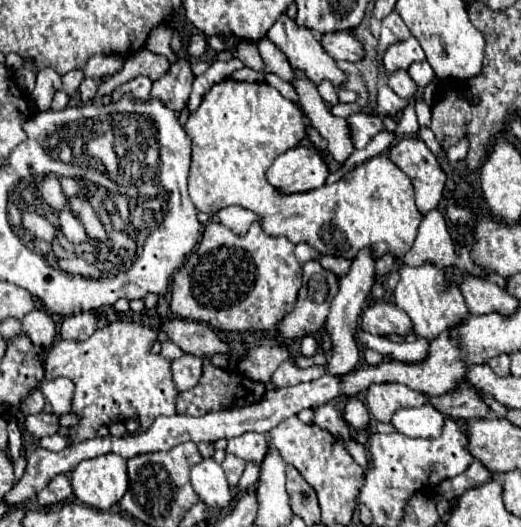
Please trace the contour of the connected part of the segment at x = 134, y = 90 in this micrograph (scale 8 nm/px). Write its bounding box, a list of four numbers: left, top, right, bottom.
[110,76,152,102]

